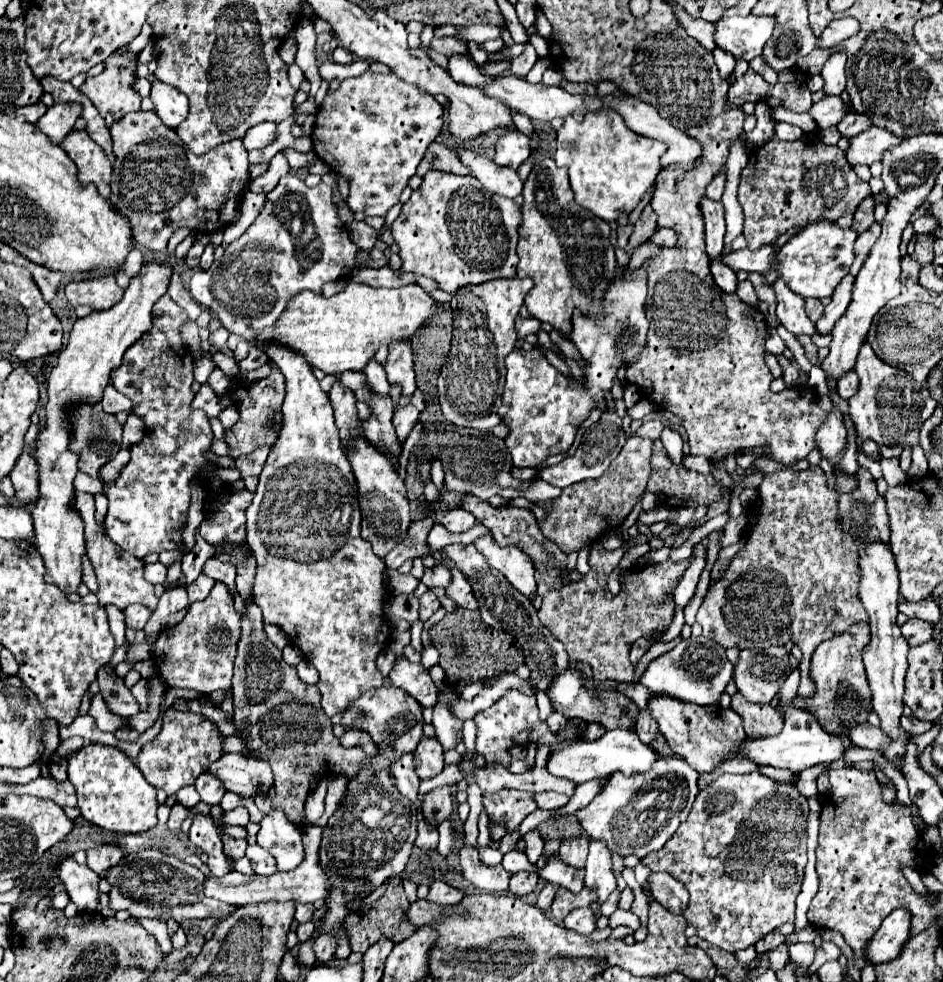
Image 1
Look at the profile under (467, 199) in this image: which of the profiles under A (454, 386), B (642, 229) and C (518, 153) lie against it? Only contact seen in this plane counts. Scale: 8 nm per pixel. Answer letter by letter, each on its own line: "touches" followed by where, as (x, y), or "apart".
A: touches (483, 282)
B: apart
C: apart

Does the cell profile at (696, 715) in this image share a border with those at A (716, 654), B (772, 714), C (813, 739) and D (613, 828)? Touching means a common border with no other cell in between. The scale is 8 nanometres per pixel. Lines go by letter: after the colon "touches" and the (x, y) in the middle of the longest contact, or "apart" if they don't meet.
A: touches (691, 702)
B: touches (740, 720)
C: touches (739, 747)
D: touches (691, 766)

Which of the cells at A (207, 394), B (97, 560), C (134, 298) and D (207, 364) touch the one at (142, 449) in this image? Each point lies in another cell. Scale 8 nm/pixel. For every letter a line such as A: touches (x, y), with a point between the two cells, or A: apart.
A: touches (198, 408)
B: touches (118, 545)
C: touches (139, 338)
D: touches (192, 370)

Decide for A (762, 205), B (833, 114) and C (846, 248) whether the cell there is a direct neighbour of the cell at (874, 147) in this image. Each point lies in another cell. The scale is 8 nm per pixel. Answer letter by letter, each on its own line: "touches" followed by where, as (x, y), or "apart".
A: touches (847, 160)
B: apart
C: apart

